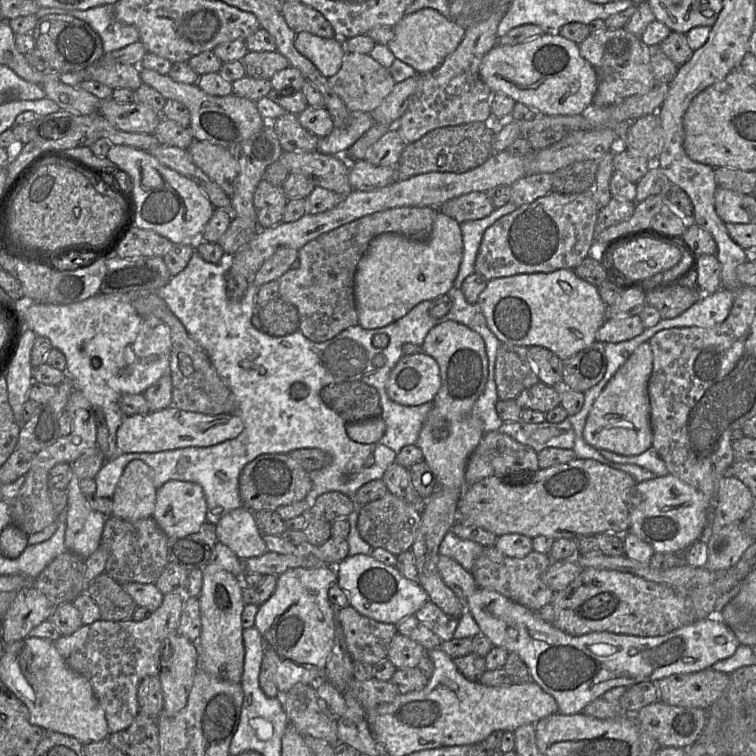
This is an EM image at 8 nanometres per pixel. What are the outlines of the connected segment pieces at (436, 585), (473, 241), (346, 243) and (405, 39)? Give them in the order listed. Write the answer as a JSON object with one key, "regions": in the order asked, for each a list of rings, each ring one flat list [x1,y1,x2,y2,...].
{"regions":[[[438,488,426,500,421,523,415,541,410,549,415,557,419,584,427,592,429,600,437,605,444,613,457,619,466,611,465,603,445,584,439,573,437,564,440,557,440,544,457,521,457,508,462,494,462,489]],[[508,202,495,209,485,218,459,223,463,241,463,257,453,284,454,288,461,288,465,278,475,272,476,256,485,230,499,218,513,212,516,208,514,203]],[[399,207,358,218,298,249,298,258,279,279,279,294,293,304,299,314,300,331,313,342,334,338,358,324,354,280,357,266,370,242,382,233,396,233,415,241,425,241,432,233,438,208]],[[423,8,400,20,395,26,395,35,387,46,397,59,412,66,418,74,426,75,440,67,457,49,465,32,465,28,448,20,437,10]]]}

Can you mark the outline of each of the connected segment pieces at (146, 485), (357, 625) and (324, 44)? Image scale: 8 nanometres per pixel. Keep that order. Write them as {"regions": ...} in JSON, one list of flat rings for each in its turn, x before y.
{"regions":[[[130,461,111,498,111,516,130,522,153,517,157,494,153,478,154,471,145,462]],[[351,605,340,608,337,616,353,661,375,665,388,659,390,644,398,633,396,625,368,618]],[[304,31,296,33,294,45,326,78,340,70,347,53,343,40,324,38]]]}

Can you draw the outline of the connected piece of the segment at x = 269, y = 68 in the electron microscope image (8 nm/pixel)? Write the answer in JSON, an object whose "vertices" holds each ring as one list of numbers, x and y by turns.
{"vertices":[[248,51,241,60,246,76,255,79,270,80,273,75,290,66,288,59,280,52,252,52]]}

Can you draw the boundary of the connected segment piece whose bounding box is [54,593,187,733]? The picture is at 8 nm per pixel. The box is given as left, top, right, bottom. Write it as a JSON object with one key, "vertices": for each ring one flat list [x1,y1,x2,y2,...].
{"vertices":[[184,593,165,594,161,606,142,621,99,619,91,624,83,624,72,634,60,636,54,642,67,665,89,680,95,697,105,711,110,733,125,730,139,714,140,706,137,699,139,683,146,676,159,676,162,644,169,636,179,633,179,622,186,597]]}

